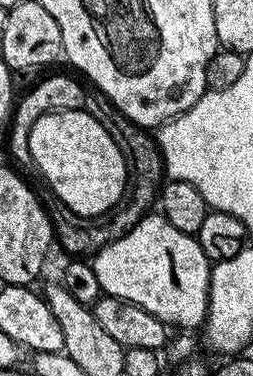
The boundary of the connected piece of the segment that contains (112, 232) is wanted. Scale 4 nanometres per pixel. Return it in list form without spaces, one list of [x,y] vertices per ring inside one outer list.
[[[153,154],[149,160],[149,168],[130,167],[127,172],[127,183],[125,192],[121,196],[121,201],[111,210],[107,210],[98,216],[74,216],[68,210],[53,212],[51,219],[53,222],[53,235],[56,243],[61,244],[61,248],[73,258],[89,258],[94,254],[104,250],[108,244],[123,238],[140,222],[142,216],[150,215],[149,208],[158,203],[159,193],[163,183],[163,161],[160,155]]]

